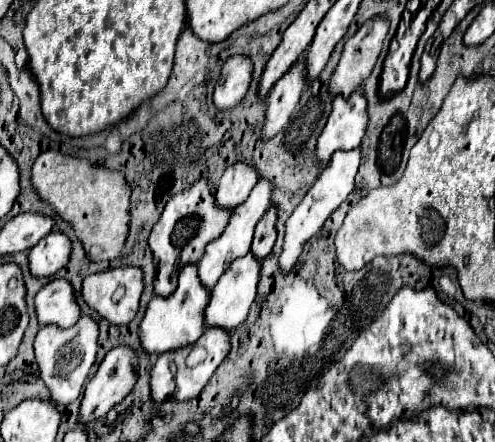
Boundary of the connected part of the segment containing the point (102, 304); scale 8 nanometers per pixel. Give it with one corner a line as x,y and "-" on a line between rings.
113,268
107,272
91,274
83,280
85,302
91,308
95,308
103,318
107,318
111,324
119,324
119,326
125,326
135,318
139,310
141,294
143,294
143,276
139,268

